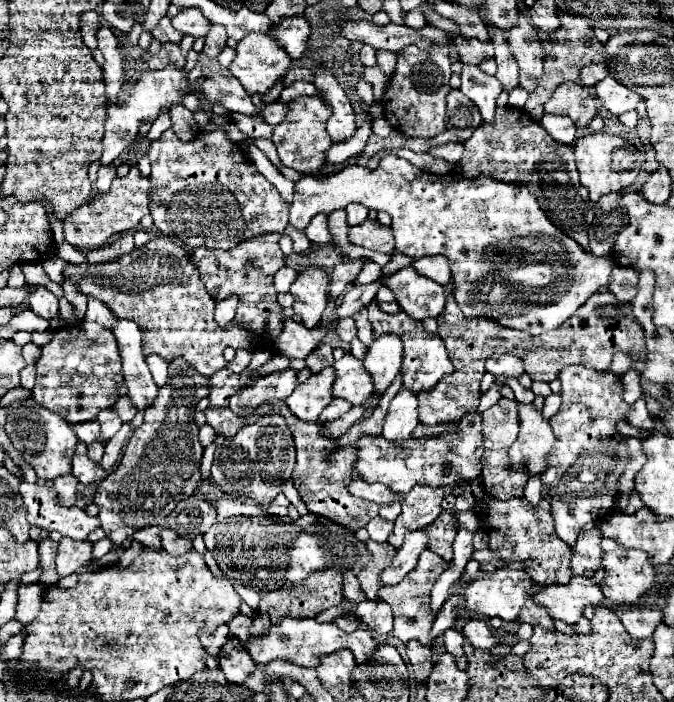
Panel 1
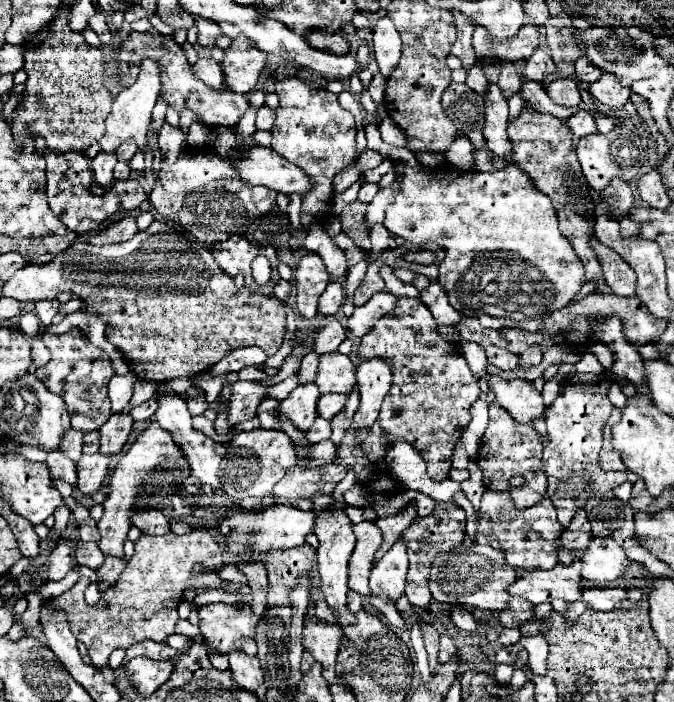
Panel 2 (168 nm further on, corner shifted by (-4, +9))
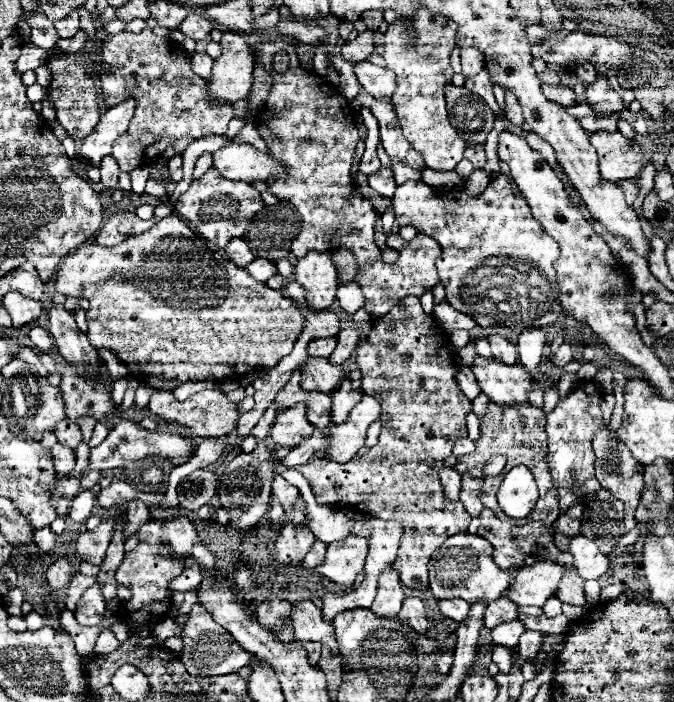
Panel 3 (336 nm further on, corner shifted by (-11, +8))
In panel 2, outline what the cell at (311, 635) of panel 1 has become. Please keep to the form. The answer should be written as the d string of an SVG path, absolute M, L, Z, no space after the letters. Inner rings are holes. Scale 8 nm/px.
M209 603L199 609L199 631L213 653L231 653L233 649L257 655L255 631L257 618L250 607L233 608L227 603Z

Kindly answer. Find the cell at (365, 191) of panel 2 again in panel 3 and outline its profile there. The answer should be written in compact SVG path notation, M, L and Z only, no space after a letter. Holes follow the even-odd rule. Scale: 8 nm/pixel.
M380 168L376 174L372 174L368 178L368 184L372 190L376 190L380 196L386 196L386 198L392 198L394 196L394 190L396 190L396 184L394 184L394 174L390 168Z

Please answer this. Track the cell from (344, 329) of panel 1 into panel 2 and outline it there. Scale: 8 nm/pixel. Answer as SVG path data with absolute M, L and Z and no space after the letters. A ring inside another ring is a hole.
M337 319L329 321L315 337L315 343L313 343L313 351L317 355L323 355L323 353L331 353L331 351L337 351L339 343L347 337L347 331L341 327L341 323Z

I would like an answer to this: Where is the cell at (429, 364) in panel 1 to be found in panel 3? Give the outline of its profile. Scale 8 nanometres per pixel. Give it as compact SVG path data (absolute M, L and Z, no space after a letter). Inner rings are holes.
M406 296L396 306L392 306L386 316L374 320L370 334L356 350L356 364L362 372L364 392L380 392L378 396L384 408L380 416L382 432L378 444L374 446L376 452L380 452L380 456L376 456L374 450L370 450L370 454L358 452L358 456L346 464L336 464L328 458L316 458L298 468L300 474L310 482L318 504L334 504L342 500L354 506L356 510L370 512L380 520L396 520L404 526L404 536L398 548L398 556L394 560L394 568L400 568L402 584L416 596L424 596L428 592L426 566L432 552L440 548L448 536L466 532L472 522L472 516L460 502L446 500L438 476L442 466L446 466L446 458L452 454L454 442L468 436L466 414L472 412L472 400L464 396L458 382L454 380L458 364L454 364L454 350L448 346L450 344L446 342L444 332L438 328L432 316L422 310L420 300L416 296Z

